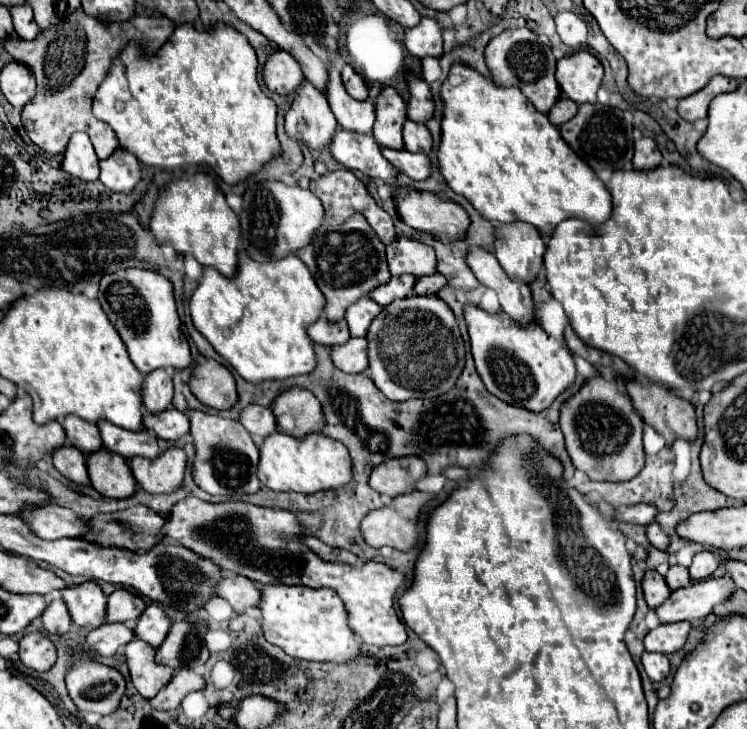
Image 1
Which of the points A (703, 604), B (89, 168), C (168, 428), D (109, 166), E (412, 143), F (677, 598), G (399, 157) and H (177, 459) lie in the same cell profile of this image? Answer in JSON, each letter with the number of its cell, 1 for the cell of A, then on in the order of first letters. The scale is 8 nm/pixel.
{"A":1,"B":2,"C":3,"D":4,"E":5,"F":1,"G":6,"H":7}

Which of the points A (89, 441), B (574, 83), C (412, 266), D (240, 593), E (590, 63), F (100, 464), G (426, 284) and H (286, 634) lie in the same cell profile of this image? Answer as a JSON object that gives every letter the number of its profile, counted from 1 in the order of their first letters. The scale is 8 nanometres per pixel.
{"A":1,"B":2,"C":3,"D":4,"E":2,"F":5,"G":6,"H":7}

